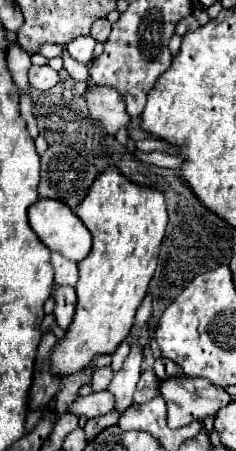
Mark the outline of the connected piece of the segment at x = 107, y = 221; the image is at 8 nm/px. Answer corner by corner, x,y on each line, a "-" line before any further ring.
106,167
102,173
98,173
98,177
94,179
92,187
88,189
88,195
84,197
76,213
90,229
94,241
88,257
78,263
80,267
80,279
76,283
78,305
76,305
72,327
66,331
66,337
60,339
52,351
52,373
62,377
86,369
92,363
92,357
98,353
112,355
116,347
128,337
128,331
134,323
136,309
140,307
148,291
148,283
158,267
158,251
168,225
164,195
158,189
140,187
138,183
128,181
116,167

